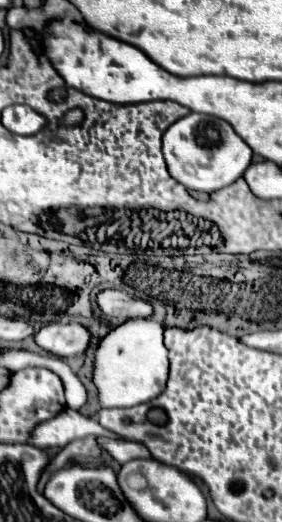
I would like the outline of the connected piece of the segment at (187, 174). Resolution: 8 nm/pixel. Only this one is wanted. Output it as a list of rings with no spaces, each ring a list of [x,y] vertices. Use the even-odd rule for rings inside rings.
[[[191,112],[189,116],[177,120],[165,134],[163,134],[163,156],[167,162],[169,174],[187,186],[189,190],[213,192],[223,186],[233,184],[237,178],[243,176],[245,168],[251,164],[251,148],[235,134],[231,124],[225,120],[217,120],[207,114]],[[207,124],[207,130],[203,128]],[[217,136],[217,140],[215,140]]]

